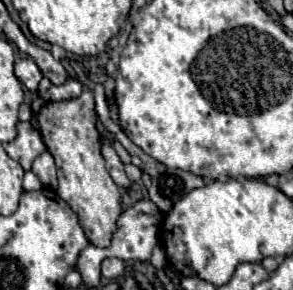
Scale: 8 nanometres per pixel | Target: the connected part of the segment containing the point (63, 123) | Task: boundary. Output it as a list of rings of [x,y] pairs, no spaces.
[[[84,87],[78,99],[70,101],[48,101],[36,115],[42,141],[58,167],[58,197],[64,199],[80,219],[80,225],[88,241],[96,247],[110,247],[112,235],[116,231],[116,221],[122,213],[120,189],[112,181],[104,167],[104,159],[98,143],[98,117],[94,111],[94,95]]]

